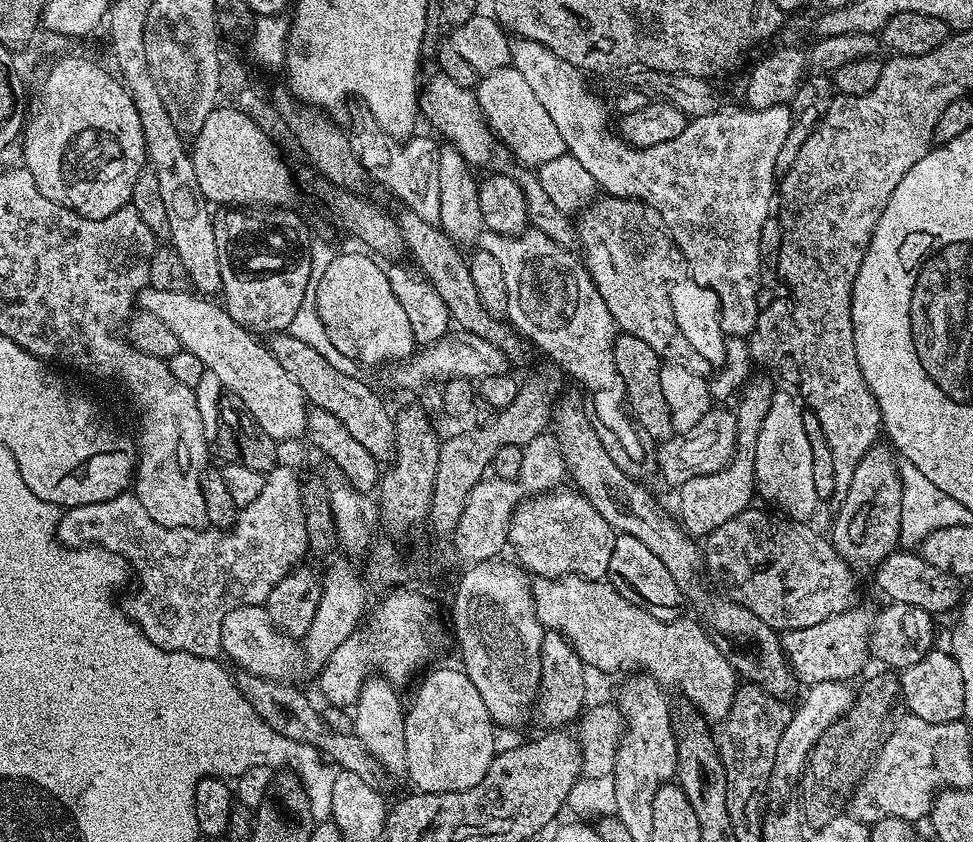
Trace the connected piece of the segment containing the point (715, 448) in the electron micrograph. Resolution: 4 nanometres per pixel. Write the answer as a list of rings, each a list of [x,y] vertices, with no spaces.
[[[719,406],[709,408],[707,414],[693,429],[675,433],[668,440],[659,443],[656,464],[663,480],[670,486],[680,486],[688,482],[705,479],[710,474],[729,467],[736,454],[736,418]]]

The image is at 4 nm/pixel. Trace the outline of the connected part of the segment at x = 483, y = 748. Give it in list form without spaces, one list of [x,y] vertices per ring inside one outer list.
[[[459,667],[436,668],[420,684],[404,714],[406,776],[422,792],[457,792],[478,786],[490,770],[498,745],[486,702]]]

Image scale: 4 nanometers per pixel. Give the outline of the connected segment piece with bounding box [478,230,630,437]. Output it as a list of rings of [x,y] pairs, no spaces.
[[[485,230],[480,233],[478,244],[483,251],[494,254],[502,265],[508,299],[506,316],[512,328],[525,341],[533,340],[562,371],[569,372],[592,395],[593,406],[608,419],[606,428],[623,437],[624,427],[630,420],[624,405],[624,383],[614,366],[612,353],[612,341],[616,339],[618,329],[610,310],[606,310],[606,302],[602,302],[602,294],[598,294],[595,282],[589,278],[588,269],[577,257],[575,260],[571,256],[573,253],[569,249],[558,246],[552,238],[535,230],[525,230],[518,236],[503,236]]]

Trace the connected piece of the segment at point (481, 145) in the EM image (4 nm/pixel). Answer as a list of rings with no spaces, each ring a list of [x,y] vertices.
[[[436,70],[433,73],[425,84],[423,81],[420,92],[420,110],[423,119],[428,119],[448,139],[445,141],[467,158],[469,165],[490,163],[496,156],[498,139],[484,119],[483,111],[476,101],[475,91],[458,86],[458,83],[448,78],[442,71]]]

